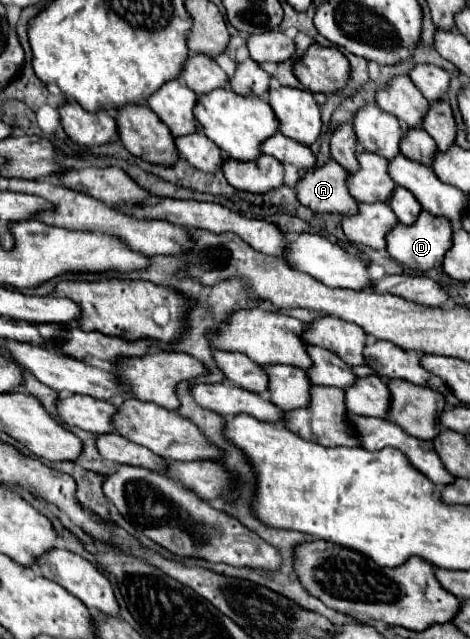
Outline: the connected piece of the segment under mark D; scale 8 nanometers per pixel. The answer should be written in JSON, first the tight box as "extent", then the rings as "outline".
{"extent":[387,211,453,271],"outline":[[[423,211],[417,219],[417,223],[413,223],[411,227],[405,227],[403,223],[399,223],[389,235],[387,235],[387,251],[389,255],[399,261],[405,269],[413,269],[413,271],[429,271],[429,269],[437,269],[441,267],[447,251],[453,247],[453,231],[451,231],[451,223],[447,219],[437,219],[435,215],[429,215],[427,211]]]}

